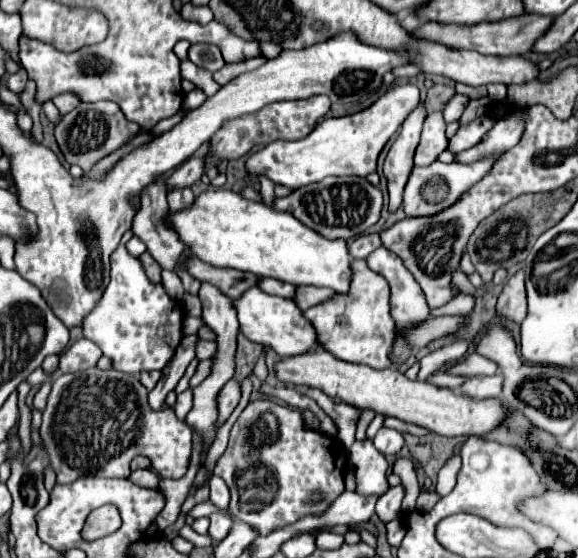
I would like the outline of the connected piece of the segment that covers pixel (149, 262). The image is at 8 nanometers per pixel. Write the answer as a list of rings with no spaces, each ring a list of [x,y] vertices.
[[[147,251],[139,259],[141,259],[141,265],[143,265],[145,275],[149,277],[149,281],[151,283],[161,283],[161,267],[159,267],[159,263]]]

